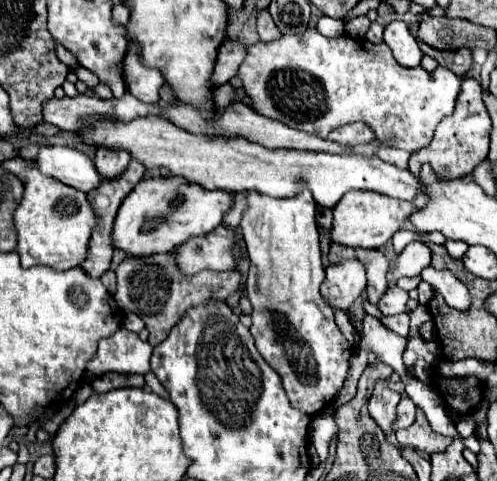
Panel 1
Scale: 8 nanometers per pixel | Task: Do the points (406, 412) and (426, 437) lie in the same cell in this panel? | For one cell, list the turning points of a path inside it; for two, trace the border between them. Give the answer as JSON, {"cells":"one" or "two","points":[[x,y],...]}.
{"cells":"two","points":[[395,431],[408,428],[408,426],[411,426],[415,422],[417,407]]}

